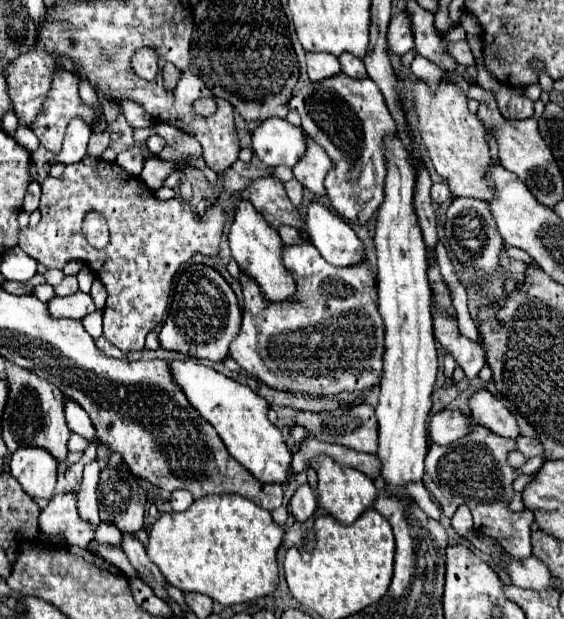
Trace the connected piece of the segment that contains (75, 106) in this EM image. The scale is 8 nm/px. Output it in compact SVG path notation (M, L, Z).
M56 73L38 121L32 123L32 131L64 131L72 117L82 117L90 123L92 115L94 111L78 97L78 79L72 73Z

